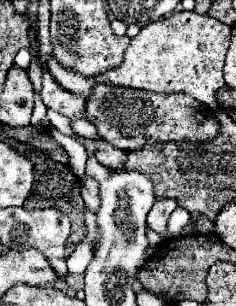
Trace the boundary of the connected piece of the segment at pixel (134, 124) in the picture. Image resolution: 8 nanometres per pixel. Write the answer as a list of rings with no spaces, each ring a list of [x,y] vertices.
[[[100,86],[96,92],[92,92],[86,104],[88,120],[96,126],[100,138],[126,152],[156,142],[204,144],[220,134],[220,124],[214,116],[214,110],[188,94],[154,94],[134,88]]]

